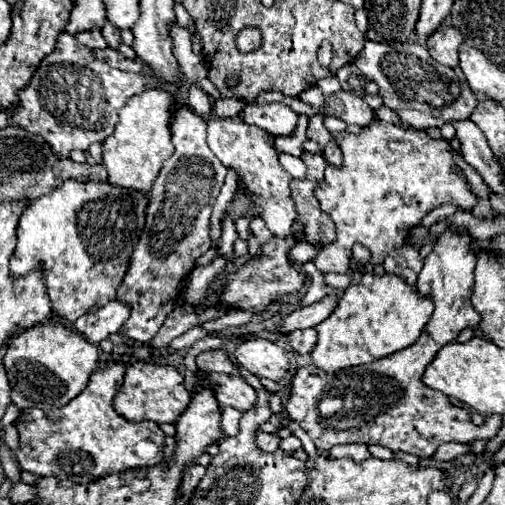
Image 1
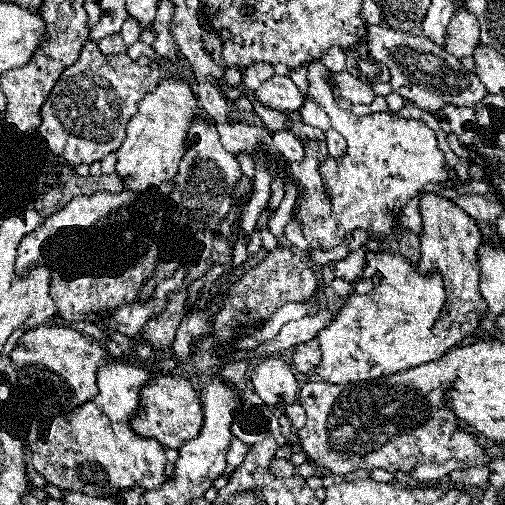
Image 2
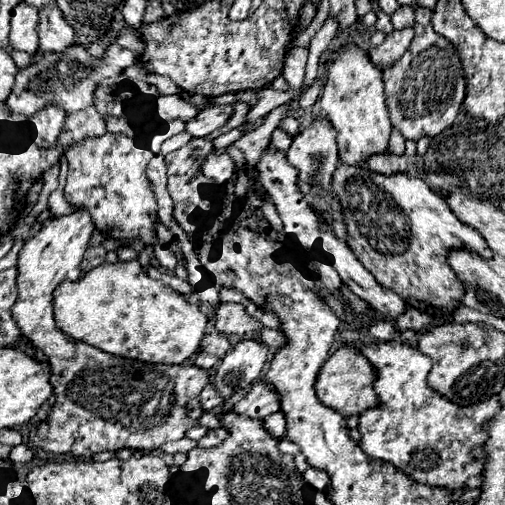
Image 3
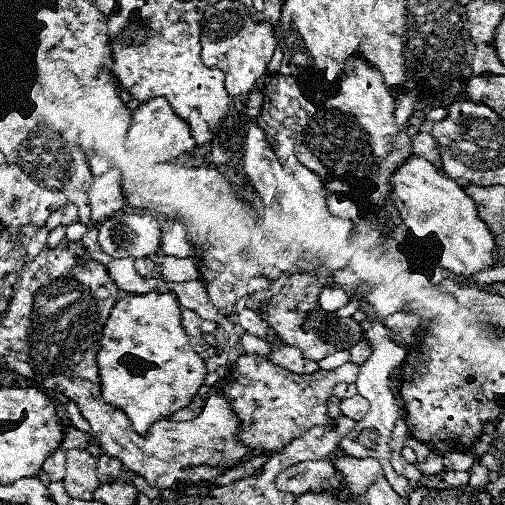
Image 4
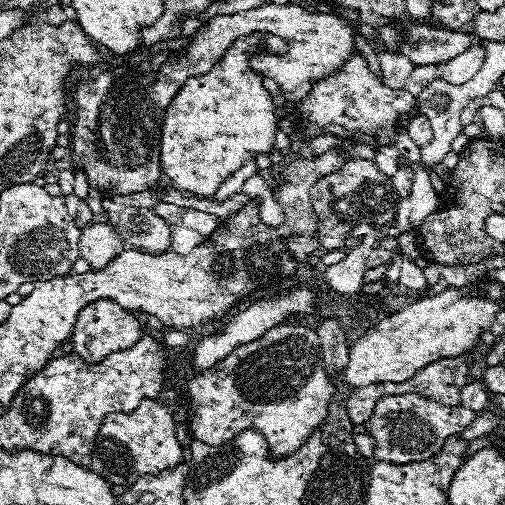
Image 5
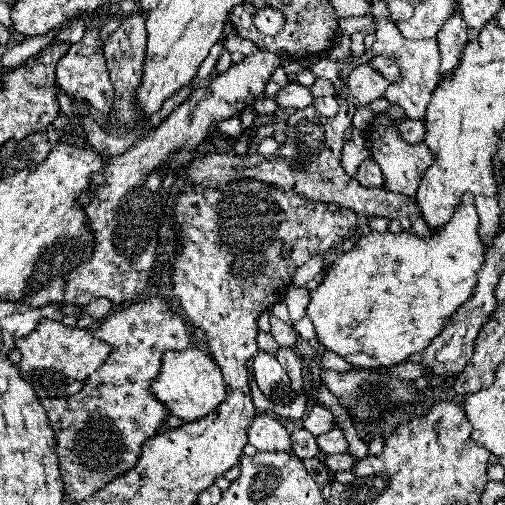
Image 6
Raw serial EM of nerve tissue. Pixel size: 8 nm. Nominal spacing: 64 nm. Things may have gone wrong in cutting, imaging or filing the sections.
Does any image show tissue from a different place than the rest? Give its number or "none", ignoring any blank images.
none

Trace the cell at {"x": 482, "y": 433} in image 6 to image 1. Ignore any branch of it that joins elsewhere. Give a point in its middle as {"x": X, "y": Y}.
{"x": 491, "y": 380}

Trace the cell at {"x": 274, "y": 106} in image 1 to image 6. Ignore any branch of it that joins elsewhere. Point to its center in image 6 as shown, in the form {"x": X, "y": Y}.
{"x": 328, "y": 107}

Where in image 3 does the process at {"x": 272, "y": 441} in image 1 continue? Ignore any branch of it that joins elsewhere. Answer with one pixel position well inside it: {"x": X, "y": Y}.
{"x": 215, "y": 438}

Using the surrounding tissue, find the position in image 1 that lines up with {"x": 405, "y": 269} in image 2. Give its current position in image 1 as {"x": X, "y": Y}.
{"x": 406, "y": 282}

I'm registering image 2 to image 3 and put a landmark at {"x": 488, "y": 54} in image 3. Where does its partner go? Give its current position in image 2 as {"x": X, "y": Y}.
{"x": 26, "y": 82}

